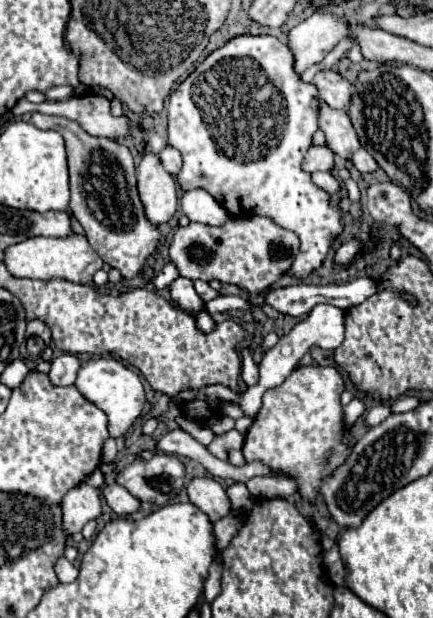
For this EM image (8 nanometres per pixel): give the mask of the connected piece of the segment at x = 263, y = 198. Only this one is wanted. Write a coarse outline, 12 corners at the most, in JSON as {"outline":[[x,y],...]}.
{"outline":[[238,35],[170,95],[182,191],[300,237],[340,211],[300,163],[318,89],[274,35]]}

